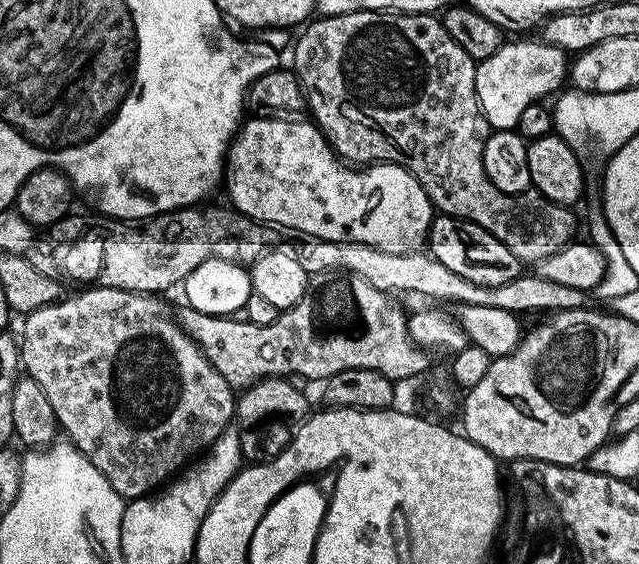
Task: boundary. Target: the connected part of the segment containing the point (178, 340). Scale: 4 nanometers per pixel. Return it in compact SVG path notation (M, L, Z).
M99 286L76 291L80 292L23 317L24 329L18 332L20 363L42 386L63 435L125 501L135 500L159 489L189 461L211 448L233 423L236 396L226 378L210 366L202 350L182 331L159 295Z

